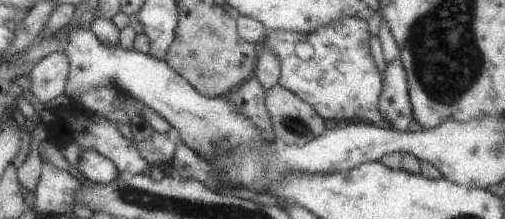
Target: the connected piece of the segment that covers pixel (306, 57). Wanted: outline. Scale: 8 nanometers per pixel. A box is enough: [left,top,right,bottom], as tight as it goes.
[263,17,400,131]

